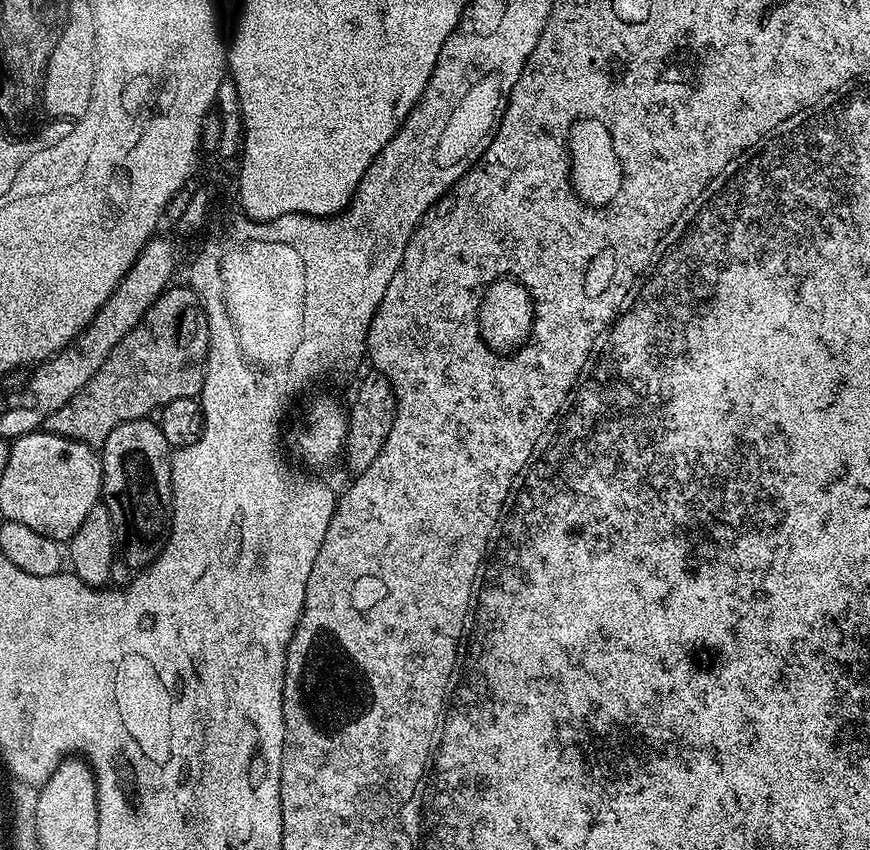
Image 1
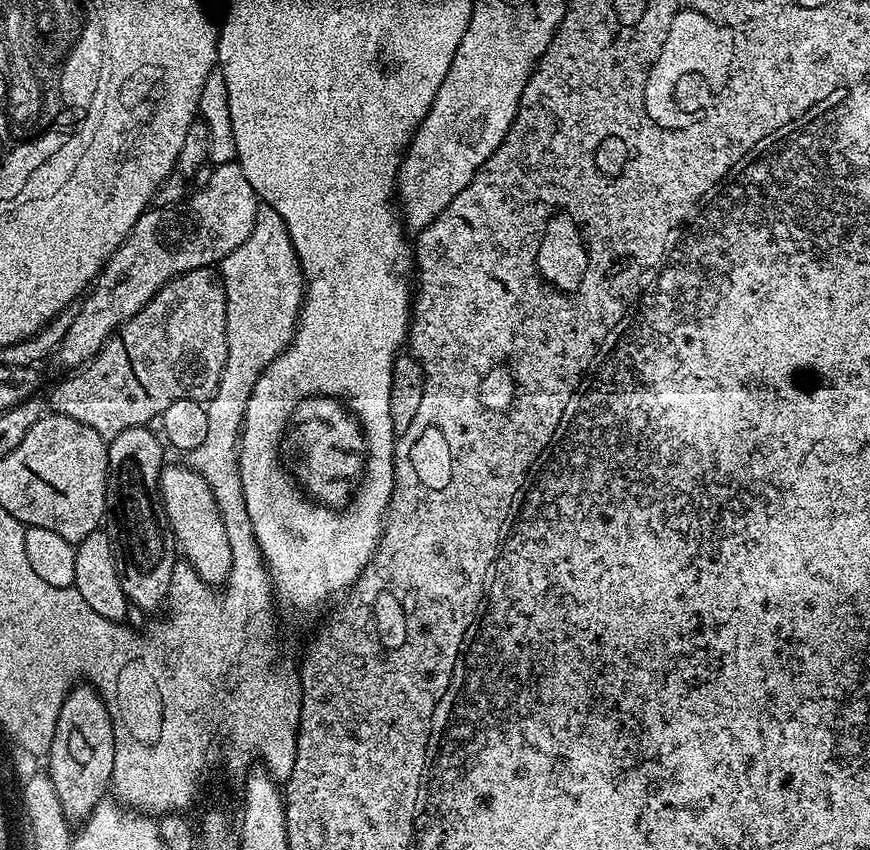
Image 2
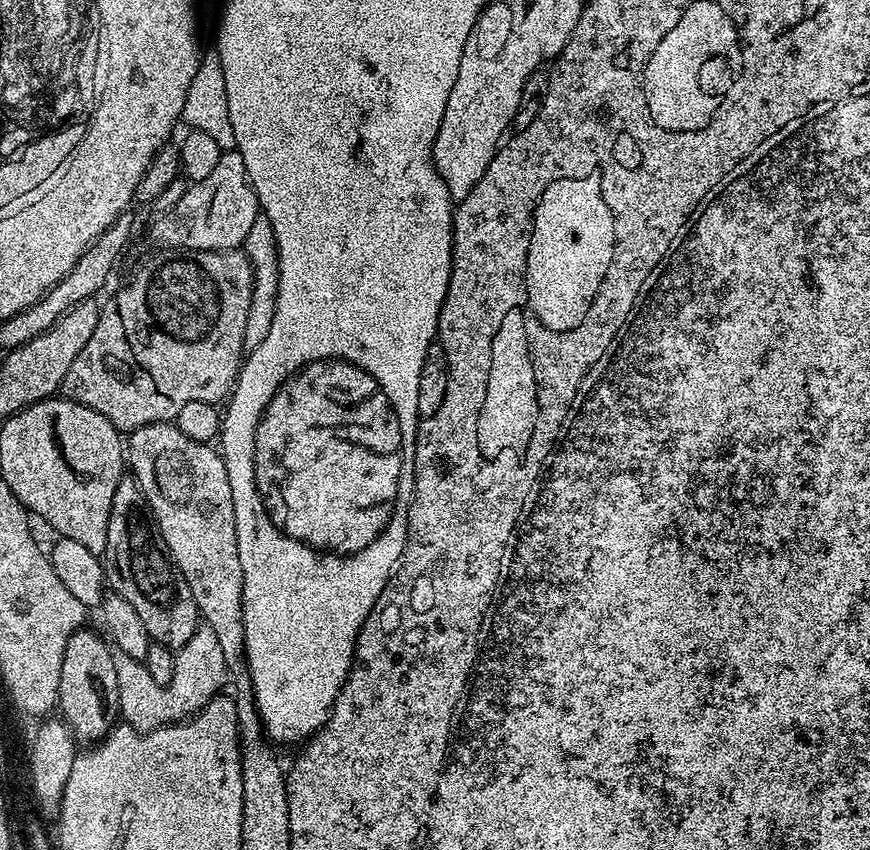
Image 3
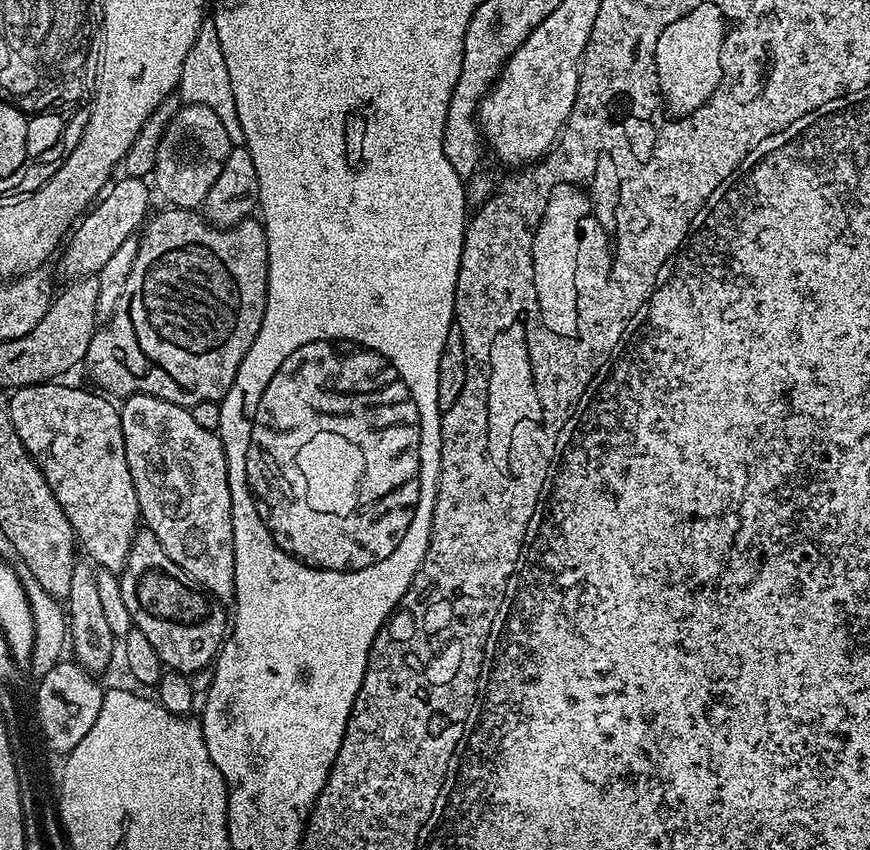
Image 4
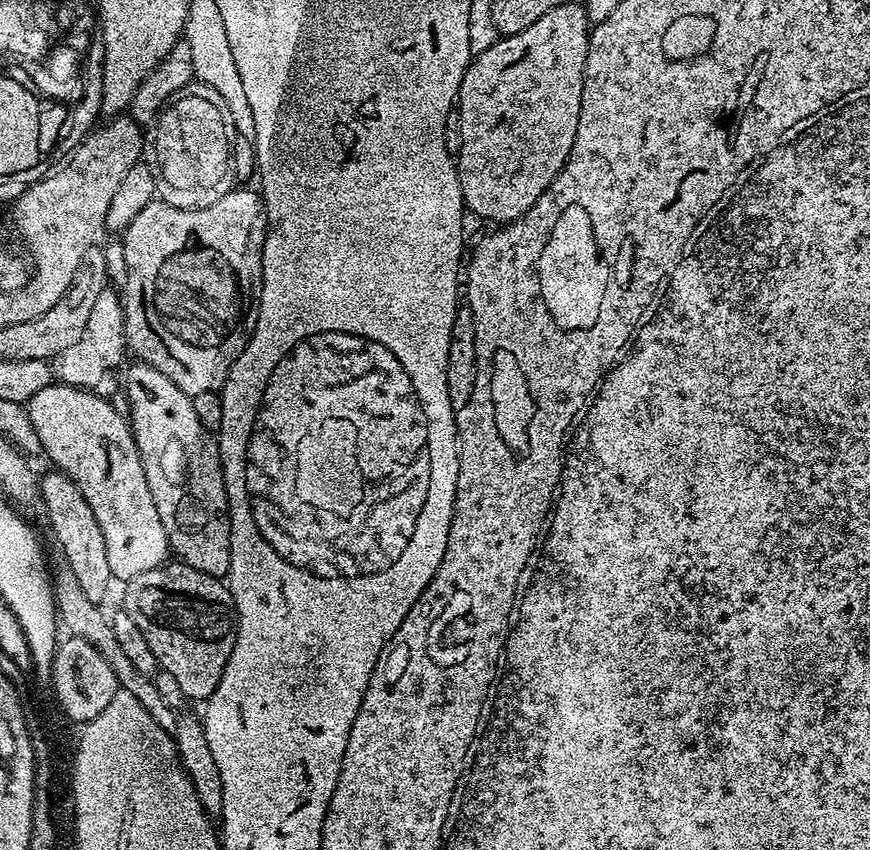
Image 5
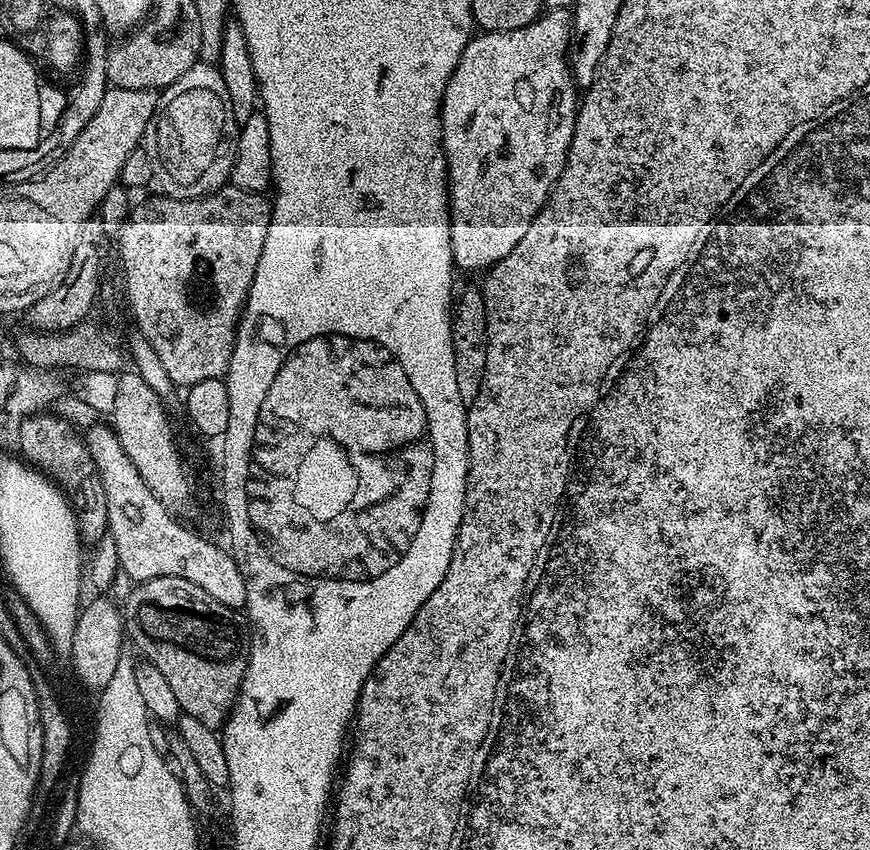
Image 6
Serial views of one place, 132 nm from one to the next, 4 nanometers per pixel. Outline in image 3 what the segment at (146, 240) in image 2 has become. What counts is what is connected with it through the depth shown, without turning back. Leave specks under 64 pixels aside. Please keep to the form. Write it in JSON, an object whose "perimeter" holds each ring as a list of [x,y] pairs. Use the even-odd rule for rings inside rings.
{"perimeter":[[[224,150],[221,151],[220,157],[218,158],[218,166],[214,166],[214,170],[205,180],[198,180],[187,185],[189,188],[173,202],[172,208],[168,208],[156,221],[152,224],[152,236],[156,240],[161,240],[164,244],[169,244],[172,248],[184,248],[185,253],[191,254],[193,252],[231,252],[239,249],[243,245],[246,234],[250,234],[250,226],[254,226],[256,217],[261,215],[260,203],[256,197],[256,191],[252,189],[252,183],[248,180],[246,174],[246,162],[242,162],[242,154],[235,150]]]}

